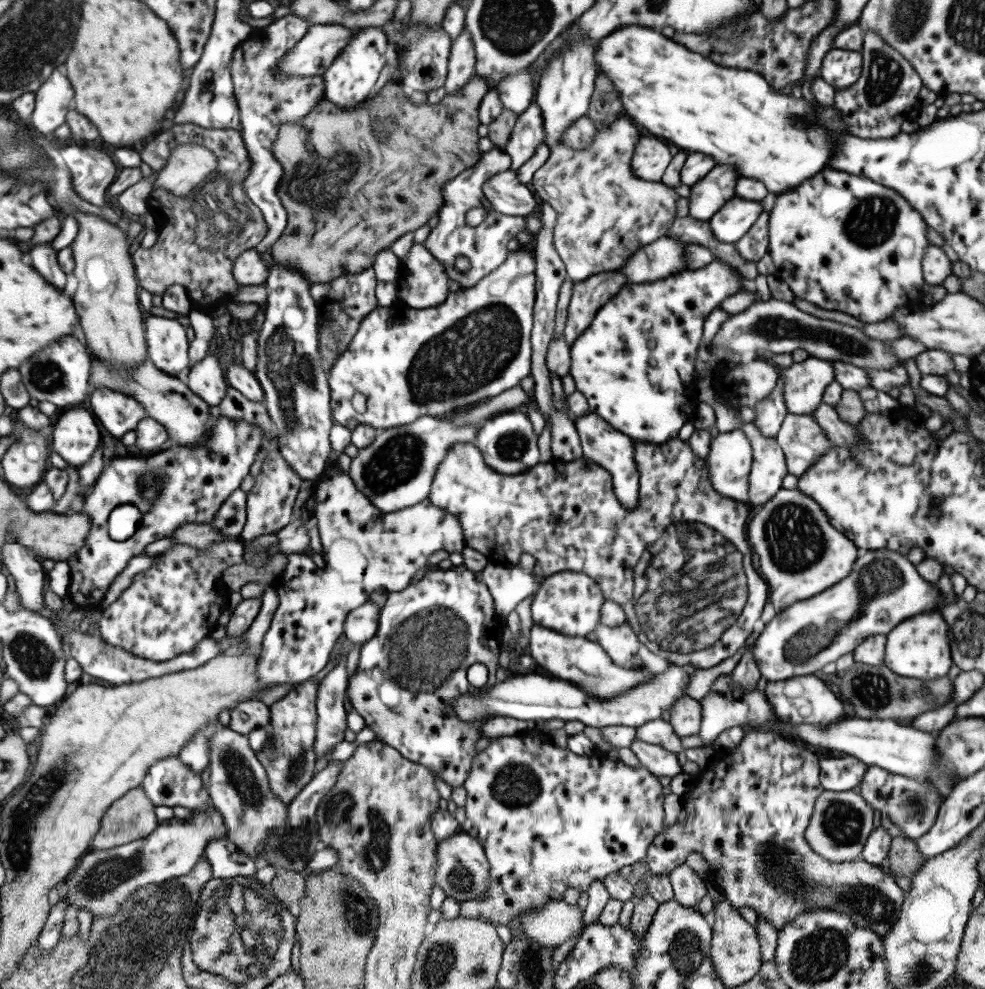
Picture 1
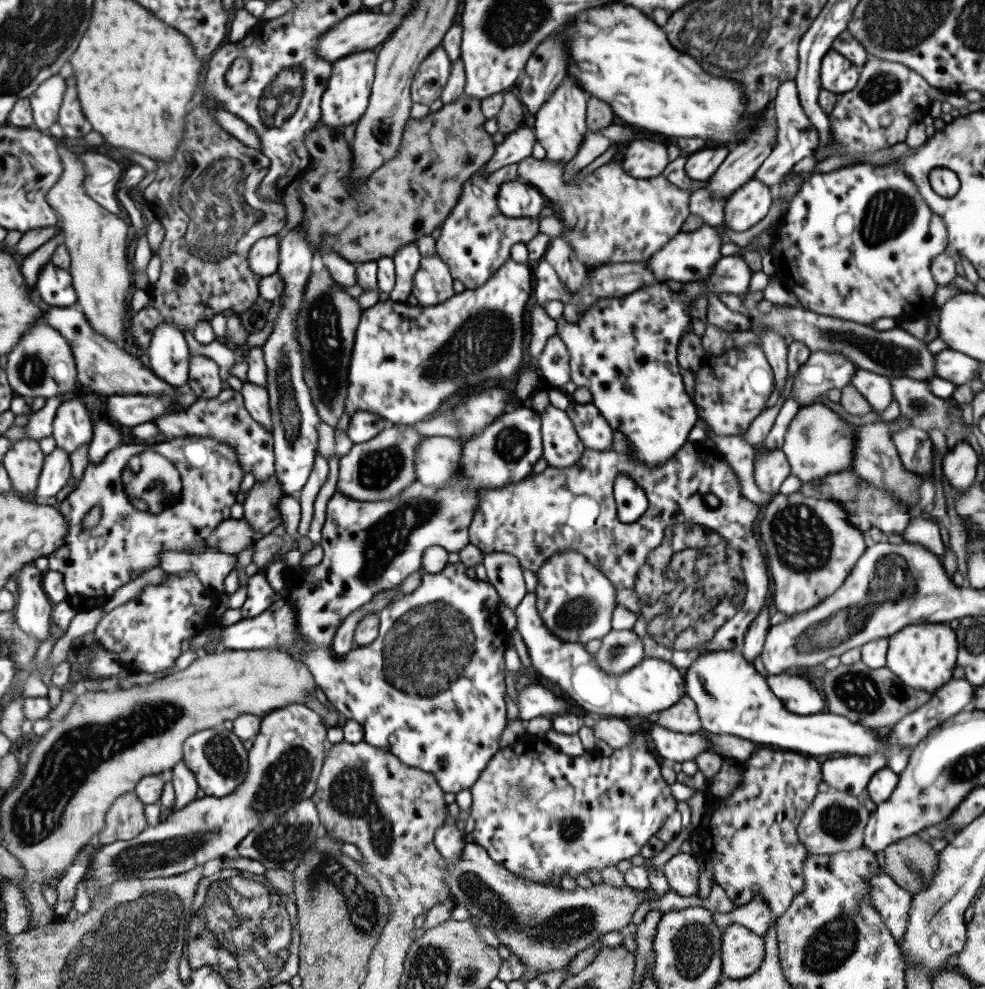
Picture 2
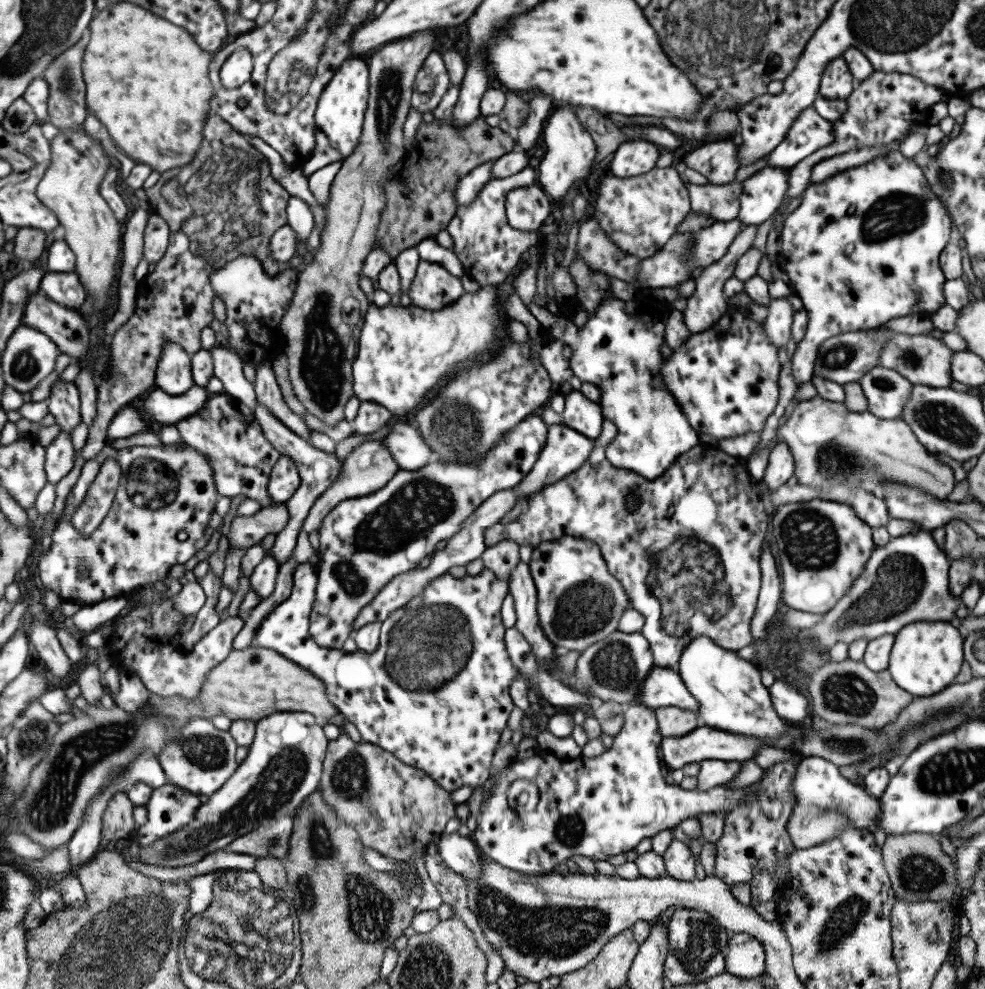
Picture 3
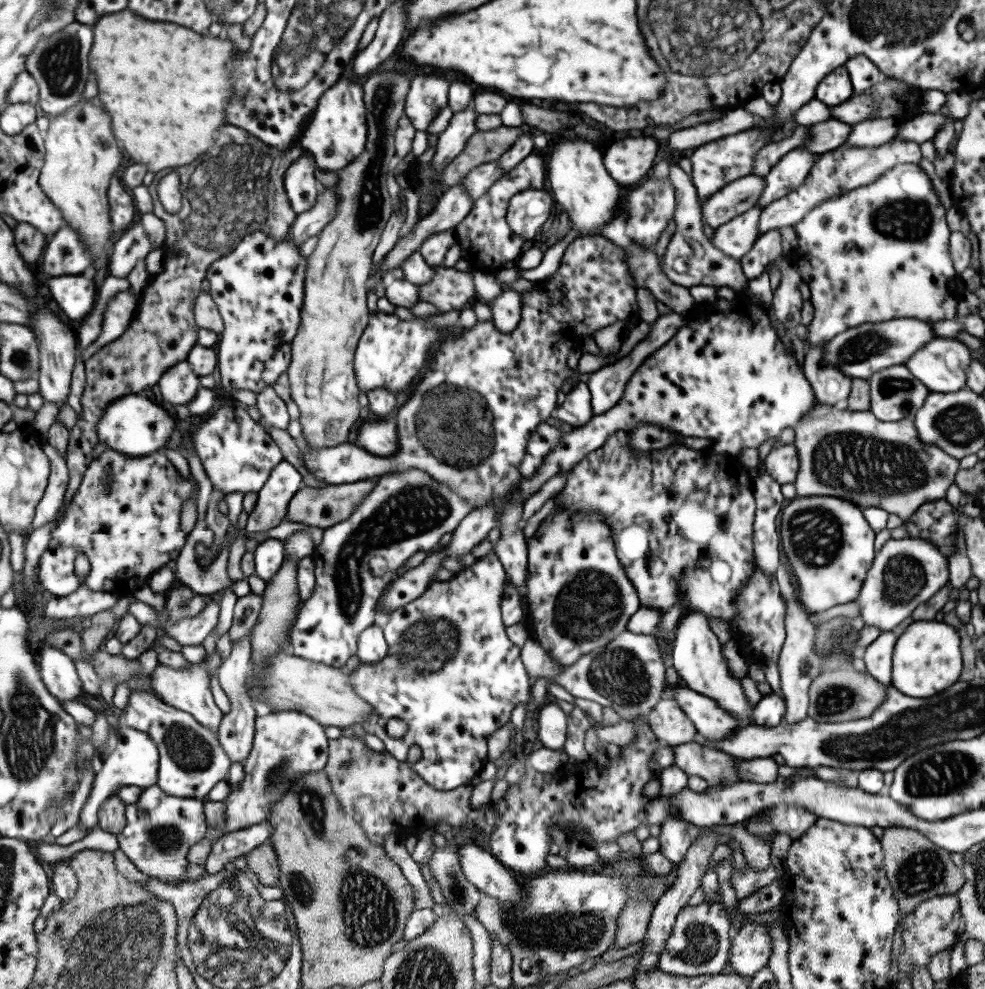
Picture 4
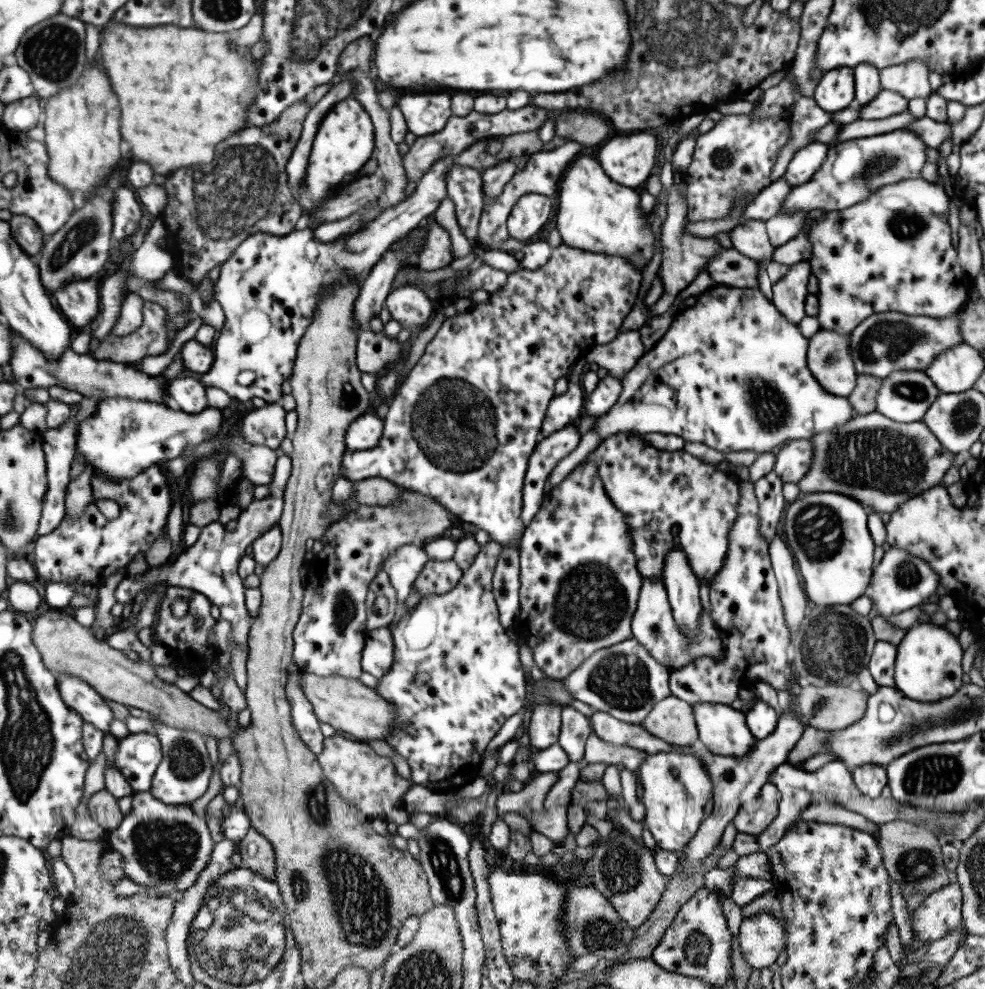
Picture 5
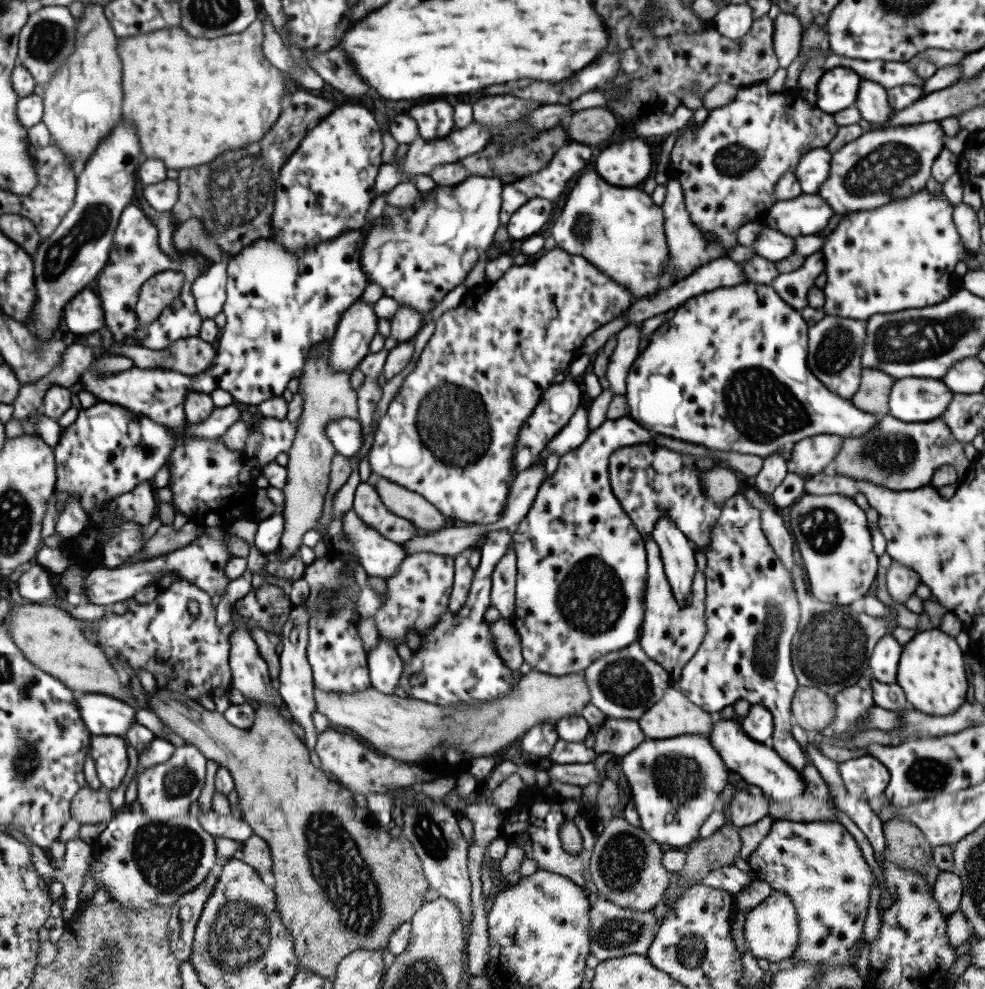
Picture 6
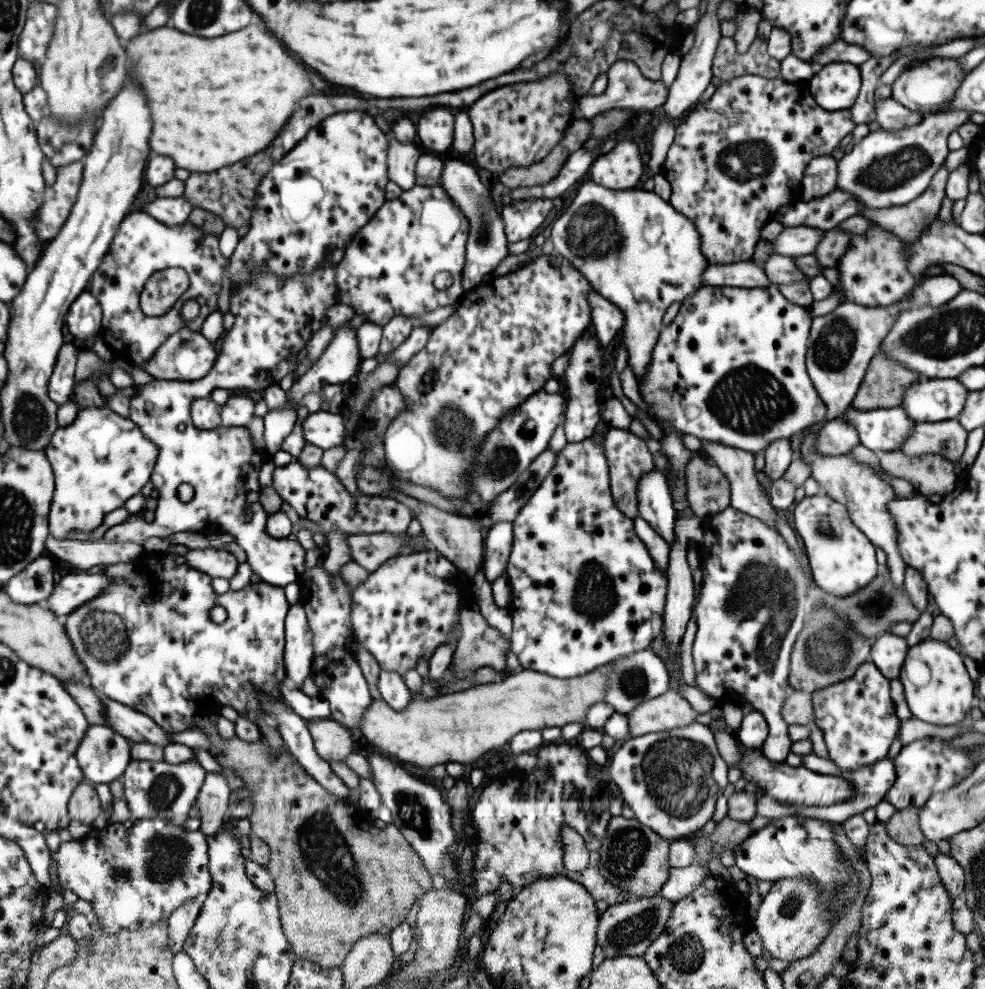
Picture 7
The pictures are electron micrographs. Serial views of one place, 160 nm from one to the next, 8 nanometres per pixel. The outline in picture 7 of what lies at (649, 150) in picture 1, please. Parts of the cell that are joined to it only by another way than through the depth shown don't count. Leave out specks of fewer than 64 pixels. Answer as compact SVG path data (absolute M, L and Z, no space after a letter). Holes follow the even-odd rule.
M627 139L616 142L607 154L601 154L589 166L589 178L595 184L607 186L611 190L634 189L641 174L643 162L639 150Z

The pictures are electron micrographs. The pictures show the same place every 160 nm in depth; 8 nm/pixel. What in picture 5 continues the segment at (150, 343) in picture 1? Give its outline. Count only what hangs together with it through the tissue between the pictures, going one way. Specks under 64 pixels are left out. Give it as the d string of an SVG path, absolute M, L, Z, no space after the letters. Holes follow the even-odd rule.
M177 375L168 383L168 396L171 396L179 410L195 414L207 407L205 387L195 378Z

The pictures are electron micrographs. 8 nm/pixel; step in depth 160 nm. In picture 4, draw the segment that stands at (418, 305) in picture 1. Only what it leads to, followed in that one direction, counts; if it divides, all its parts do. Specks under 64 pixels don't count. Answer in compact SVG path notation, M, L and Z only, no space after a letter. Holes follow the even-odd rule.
M443 265L434 266L432 269L435 270L435 274L431 281L417 285L417 302L432 304L439 313L446 313L451 310L461 311L467 300L476 296L470 271L463 272Z

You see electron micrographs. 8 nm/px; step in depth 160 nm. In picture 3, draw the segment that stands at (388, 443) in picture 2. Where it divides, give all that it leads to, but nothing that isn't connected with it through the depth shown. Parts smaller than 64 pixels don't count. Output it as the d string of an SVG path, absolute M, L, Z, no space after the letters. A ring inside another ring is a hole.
M369 440L359 444L356 448L350 451L342 463L342 470L337 475L334 484L325 489L317 499L313 501L311 508L308 510L308 515L303 519L300 524L299 531L313 532L318 530L321 519L334 507L339 504L343 499L355 498L358 496L367 496L371 492L375 492L394 475L394 472L399 469L383 445L383 440Z

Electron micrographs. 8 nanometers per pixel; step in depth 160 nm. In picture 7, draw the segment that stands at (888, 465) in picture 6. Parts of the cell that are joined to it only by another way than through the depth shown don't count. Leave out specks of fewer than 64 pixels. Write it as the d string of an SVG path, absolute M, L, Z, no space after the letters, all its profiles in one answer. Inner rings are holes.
M957 419L939 422L915 423L909 437L895 448L903 451L908 457L919 457L926 454L936 454L952 462L955 474L962 477L959 468L959 458L965 447L967 431Z

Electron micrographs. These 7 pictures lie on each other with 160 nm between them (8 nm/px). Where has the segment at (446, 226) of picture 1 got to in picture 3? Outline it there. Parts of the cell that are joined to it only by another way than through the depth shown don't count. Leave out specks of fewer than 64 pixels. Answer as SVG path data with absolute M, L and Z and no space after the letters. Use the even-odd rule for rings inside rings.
M534 165L525 166L523 170L507 178L490 179L471 203L456 207L445 228L452 240L451 251L461 263L464 274L469 275L479 288L503 283L511 276L518 261L525 259L527 248L537 246L535 231L509 227L504 214L504 195L511 190L536 184L534 170Z

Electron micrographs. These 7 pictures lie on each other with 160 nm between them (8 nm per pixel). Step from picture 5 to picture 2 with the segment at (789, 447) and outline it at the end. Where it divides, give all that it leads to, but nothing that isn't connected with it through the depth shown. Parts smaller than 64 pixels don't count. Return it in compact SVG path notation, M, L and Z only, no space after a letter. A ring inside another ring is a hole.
M760 444L753 448L753 478L756 487L761 492L774 495L781 482L790 474L788 460L780 450L764 450L760 448Z

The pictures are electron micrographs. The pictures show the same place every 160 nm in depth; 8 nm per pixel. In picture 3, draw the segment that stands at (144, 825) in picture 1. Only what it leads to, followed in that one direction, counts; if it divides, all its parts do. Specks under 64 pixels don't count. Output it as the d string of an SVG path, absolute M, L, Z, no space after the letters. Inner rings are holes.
M125 792L115 793L111 797L101 815L100 835L103 842L123 838L136 827L131 818L131 810L133 803Z

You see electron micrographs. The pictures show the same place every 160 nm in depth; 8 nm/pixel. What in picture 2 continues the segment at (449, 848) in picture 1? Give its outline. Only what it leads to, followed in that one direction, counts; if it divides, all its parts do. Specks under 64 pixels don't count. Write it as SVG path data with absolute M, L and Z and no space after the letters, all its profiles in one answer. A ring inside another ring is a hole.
M468 838L458 862L447 867L446 884L449 892L453 894L454 903L465 906L471 917L491 930L500 944L503 944L510 954L516 956L521 964L539 973L564 968L574 958L576 952L589 947L594 940L607 932L625 931L637 906L645 900L654 900L654 890L649 887L639 890L627 885L614 887L599 883L589 888L575 885L573 890L567 891L560 886L528 881L492 861L482 846L476 845Z

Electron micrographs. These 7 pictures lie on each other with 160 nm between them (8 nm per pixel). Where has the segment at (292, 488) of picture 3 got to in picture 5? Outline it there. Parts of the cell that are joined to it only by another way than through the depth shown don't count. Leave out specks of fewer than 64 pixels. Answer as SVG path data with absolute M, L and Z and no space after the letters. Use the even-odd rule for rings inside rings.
M282 452L278 453L271 482L268 484L270 495L261 500L252 499L236 518L234 530L223 530L218 522L209 523L200 527L196 541L183 548L176 558L160 565L148 566L147 570L137 578L121 579L114 588L113 594L117 603L127 603L144 596L159 584L165 586L181 586L195 590L208 598L213 606L219 609L220 617L230 624L230 636L239 647L248 651L246 643L247 633L250 629L250 618L245 609L242 578L236 573L238 558L244 555L247 545L250 545L263 531L271 528L279 520L282 511L282 494L290 473L290 458Z

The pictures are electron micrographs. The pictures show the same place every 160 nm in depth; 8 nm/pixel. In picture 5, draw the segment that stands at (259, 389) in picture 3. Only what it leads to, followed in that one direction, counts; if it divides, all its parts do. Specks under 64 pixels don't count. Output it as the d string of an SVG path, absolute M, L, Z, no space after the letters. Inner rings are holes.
M279 402L265 403L263 407L253 409L240 425L245 441L251 445L265 445L280 453L279 443L285 439L285 413Z

